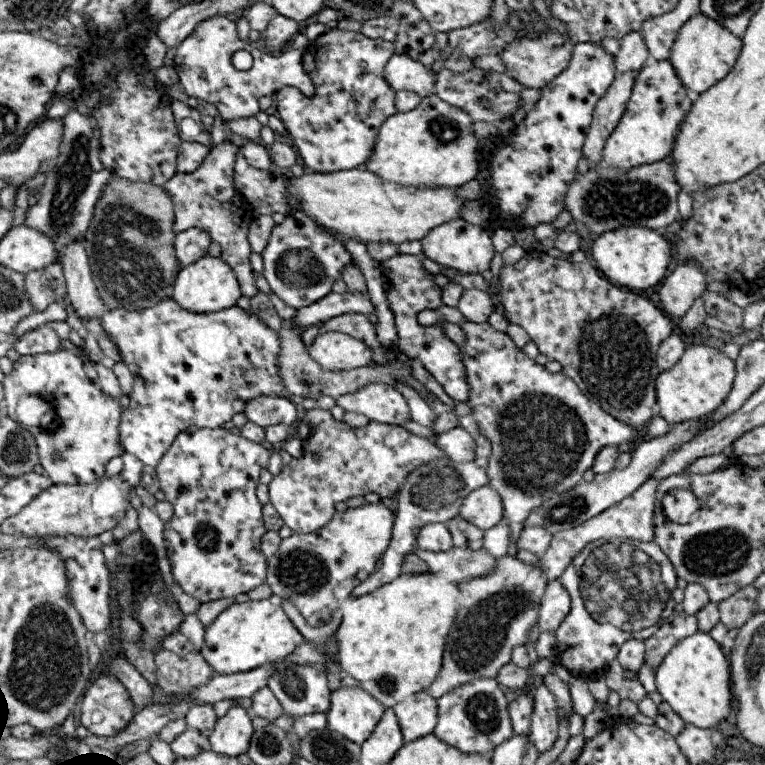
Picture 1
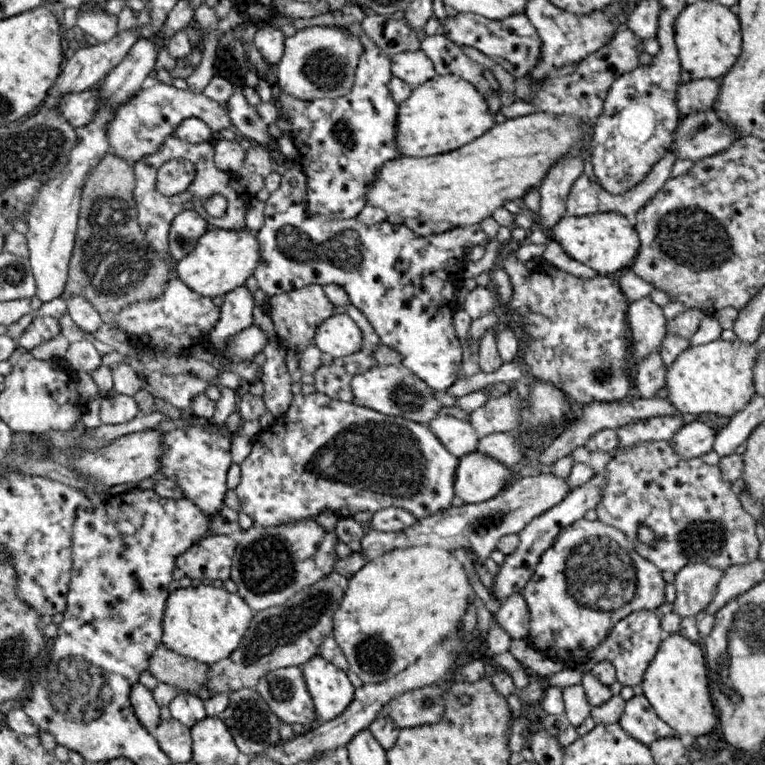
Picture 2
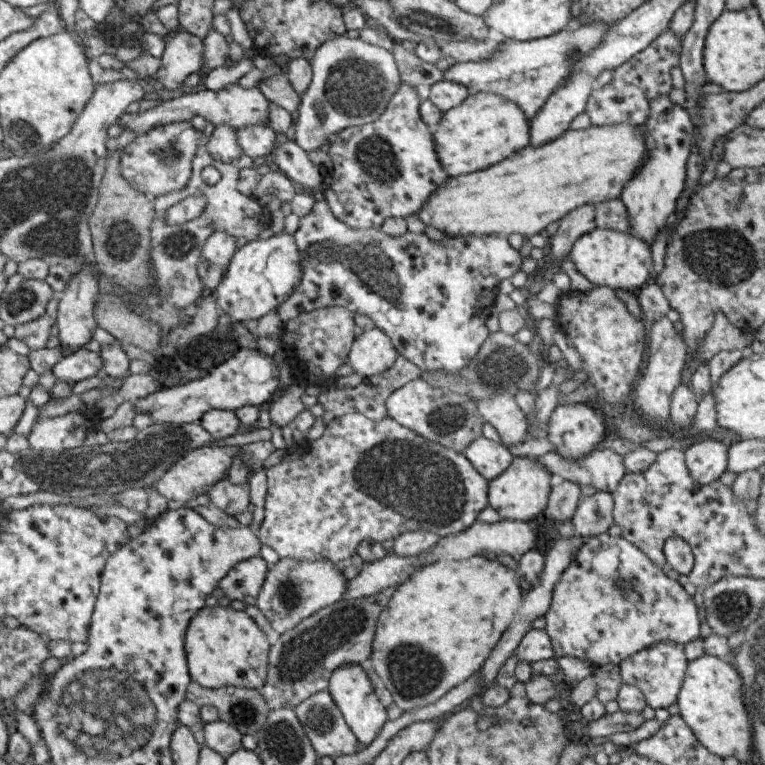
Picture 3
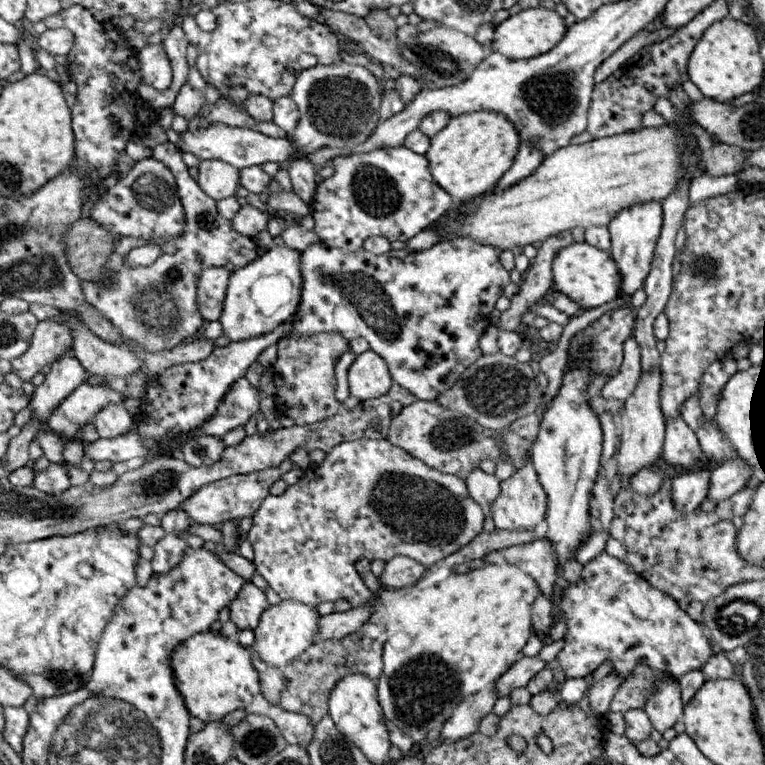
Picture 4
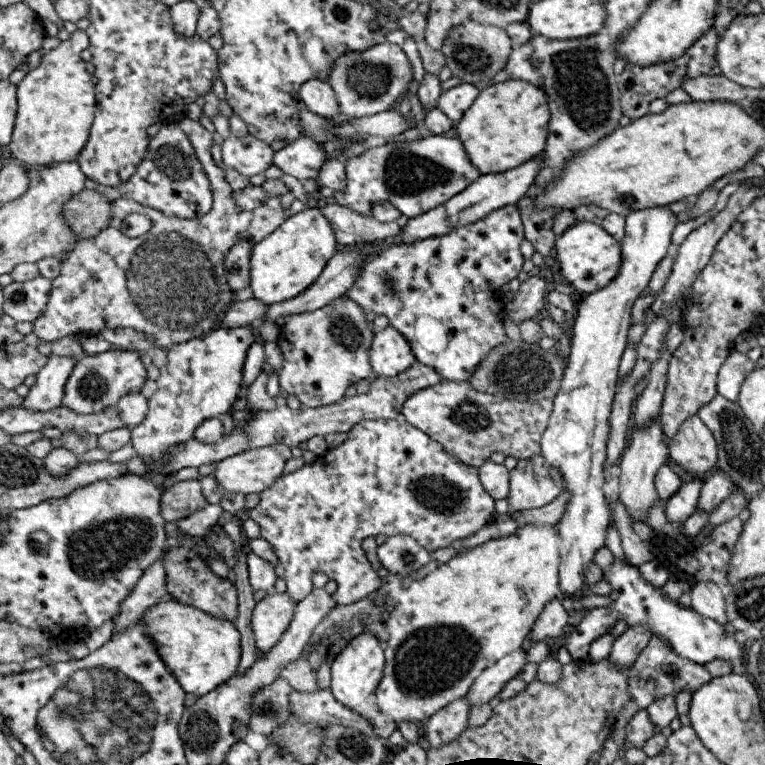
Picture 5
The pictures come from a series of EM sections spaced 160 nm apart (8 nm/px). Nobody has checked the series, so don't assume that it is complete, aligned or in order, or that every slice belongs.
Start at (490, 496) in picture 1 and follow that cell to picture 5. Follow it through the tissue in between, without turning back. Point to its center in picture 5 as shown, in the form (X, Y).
(534, 482)

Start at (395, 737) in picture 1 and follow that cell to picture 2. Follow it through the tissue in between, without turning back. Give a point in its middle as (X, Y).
(365, 752)

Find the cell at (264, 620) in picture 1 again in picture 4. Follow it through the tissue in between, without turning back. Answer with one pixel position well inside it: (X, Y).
(218, 677)

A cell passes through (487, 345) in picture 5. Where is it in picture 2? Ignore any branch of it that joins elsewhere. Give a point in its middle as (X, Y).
(405, 284)

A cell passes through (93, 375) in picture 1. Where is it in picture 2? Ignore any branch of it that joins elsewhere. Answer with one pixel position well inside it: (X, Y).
(39, 396)

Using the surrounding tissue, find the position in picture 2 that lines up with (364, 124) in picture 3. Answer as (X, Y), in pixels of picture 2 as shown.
(344, 105)

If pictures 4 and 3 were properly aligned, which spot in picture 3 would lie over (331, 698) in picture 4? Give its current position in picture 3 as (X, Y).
(331, 672)

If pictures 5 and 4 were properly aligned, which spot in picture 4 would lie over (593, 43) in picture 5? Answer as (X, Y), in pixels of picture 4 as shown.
(571, 60)

